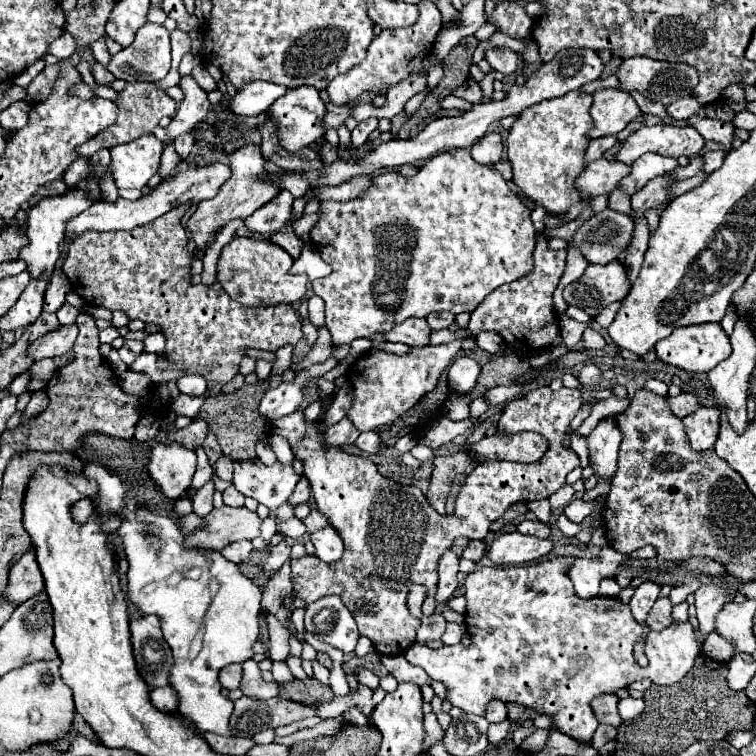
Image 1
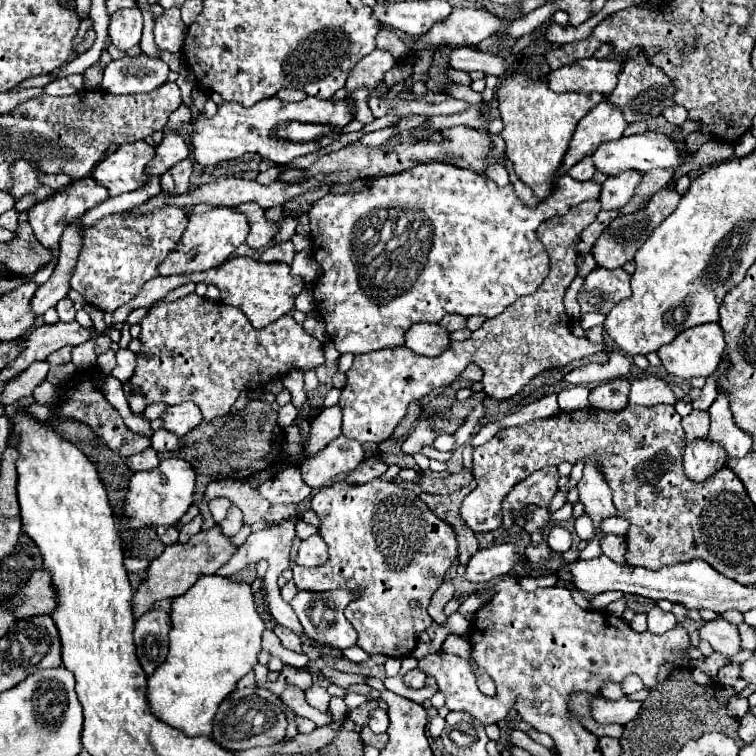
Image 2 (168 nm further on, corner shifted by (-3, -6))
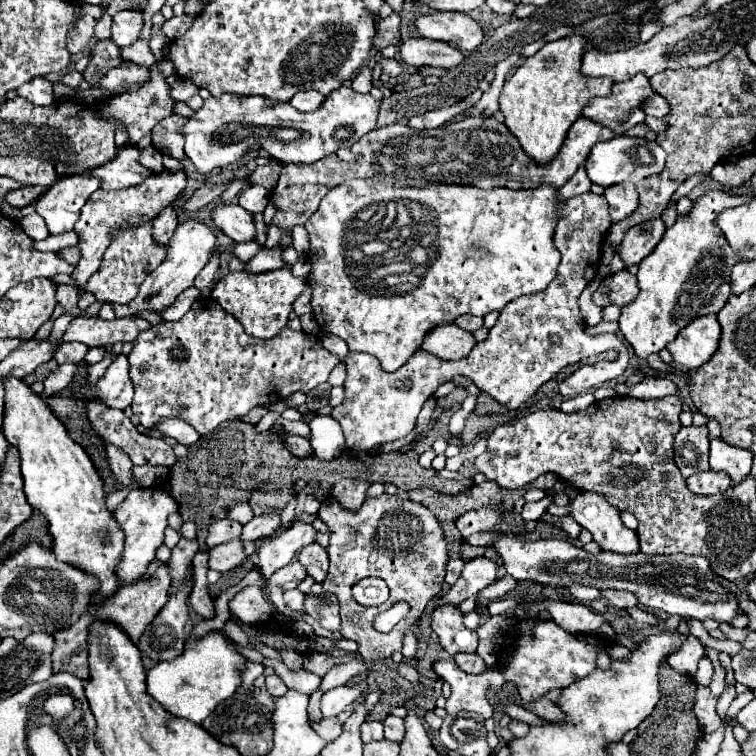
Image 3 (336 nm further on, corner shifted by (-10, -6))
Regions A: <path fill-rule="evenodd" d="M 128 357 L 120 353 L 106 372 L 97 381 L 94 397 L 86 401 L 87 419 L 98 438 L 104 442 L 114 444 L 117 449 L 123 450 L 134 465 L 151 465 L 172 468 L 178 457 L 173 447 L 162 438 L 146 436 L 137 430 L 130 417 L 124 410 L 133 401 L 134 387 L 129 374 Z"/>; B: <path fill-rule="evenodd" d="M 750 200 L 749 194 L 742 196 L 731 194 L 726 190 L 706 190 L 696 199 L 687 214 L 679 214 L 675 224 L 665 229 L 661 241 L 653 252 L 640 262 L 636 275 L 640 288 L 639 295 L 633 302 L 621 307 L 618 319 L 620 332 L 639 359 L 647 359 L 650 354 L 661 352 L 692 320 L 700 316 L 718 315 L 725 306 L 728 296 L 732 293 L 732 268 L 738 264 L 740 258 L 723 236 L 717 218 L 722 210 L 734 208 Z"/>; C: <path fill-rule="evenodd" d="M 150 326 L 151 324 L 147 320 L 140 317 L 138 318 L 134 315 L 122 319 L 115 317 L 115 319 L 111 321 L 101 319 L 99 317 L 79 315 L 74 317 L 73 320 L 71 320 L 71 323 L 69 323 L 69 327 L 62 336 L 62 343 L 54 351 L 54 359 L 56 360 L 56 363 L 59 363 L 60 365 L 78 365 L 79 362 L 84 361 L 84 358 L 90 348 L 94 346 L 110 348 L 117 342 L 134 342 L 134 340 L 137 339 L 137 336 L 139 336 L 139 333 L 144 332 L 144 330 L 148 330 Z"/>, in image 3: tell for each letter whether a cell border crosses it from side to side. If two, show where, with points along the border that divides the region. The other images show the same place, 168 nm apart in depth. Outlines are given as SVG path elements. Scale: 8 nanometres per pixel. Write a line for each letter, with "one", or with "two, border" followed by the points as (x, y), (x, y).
A: two, border (93, 398), (100, 399), (110, 407), (118, 407), (123, 410)
B: one
C: two, border (62, 342), (76, 340), (82, 342), (89, 349)

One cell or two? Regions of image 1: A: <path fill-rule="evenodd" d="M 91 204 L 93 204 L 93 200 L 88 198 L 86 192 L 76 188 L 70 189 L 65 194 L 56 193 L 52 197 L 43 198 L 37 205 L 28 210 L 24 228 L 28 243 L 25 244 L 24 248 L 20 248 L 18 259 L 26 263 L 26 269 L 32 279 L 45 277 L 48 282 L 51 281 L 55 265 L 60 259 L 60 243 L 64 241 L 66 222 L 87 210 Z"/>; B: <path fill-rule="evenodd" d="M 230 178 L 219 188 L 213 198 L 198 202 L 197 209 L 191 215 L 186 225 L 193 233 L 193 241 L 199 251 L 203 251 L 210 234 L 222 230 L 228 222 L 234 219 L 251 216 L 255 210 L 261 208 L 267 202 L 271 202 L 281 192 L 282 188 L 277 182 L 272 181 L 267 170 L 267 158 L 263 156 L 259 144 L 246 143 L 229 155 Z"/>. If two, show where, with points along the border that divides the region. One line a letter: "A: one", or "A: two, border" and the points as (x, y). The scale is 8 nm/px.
A: one
B: one

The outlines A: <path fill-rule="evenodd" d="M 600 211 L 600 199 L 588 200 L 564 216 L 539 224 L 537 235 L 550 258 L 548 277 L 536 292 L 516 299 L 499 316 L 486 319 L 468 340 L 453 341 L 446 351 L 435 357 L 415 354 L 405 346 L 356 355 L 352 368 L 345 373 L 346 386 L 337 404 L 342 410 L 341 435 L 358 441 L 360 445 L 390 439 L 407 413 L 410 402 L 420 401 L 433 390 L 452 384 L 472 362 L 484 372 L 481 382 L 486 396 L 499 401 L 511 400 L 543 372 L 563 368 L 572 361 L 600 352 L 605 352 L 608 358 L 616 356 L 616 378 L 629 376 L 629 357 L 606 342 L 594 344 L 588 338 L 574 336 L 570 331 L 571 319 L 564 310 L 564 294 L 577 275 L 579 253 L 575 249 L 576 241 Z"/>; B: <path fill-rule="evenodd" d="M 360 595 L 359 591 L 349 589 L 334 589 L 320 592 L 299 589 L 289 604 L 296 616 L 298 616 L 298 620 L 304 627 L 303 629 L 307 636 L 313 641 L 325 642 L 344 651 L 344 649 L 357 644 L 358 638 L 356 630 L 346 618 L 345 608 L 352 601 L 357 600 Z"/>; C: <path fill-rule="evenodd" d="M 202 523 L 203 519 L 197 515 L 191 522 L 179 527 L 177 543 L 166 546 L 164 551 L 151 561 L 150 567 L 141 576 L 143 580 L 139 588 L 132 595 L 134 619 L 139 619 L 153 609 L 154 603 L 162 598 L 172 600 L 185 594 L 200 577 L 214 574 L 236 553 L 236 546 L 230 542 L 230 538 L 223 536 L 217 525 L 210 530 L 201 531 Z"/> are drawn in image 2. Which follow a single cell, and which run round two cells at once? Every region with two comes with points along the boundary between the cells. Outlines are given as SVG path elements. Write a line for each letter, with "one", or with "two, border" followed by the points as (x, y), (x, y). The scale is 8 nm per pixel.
A: one
B: one
C: two, border (201, 531), (198, 531), (185, 543), (177, 543)

